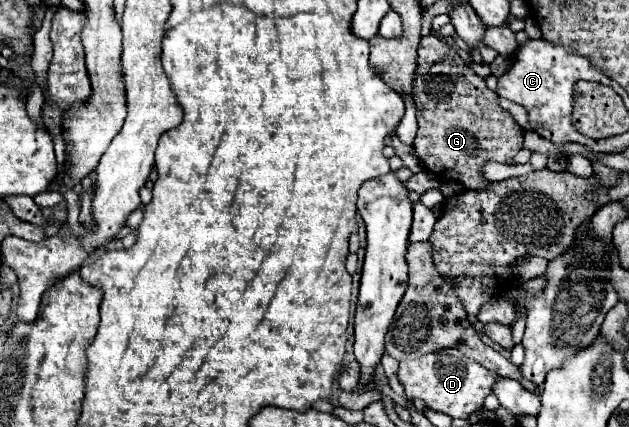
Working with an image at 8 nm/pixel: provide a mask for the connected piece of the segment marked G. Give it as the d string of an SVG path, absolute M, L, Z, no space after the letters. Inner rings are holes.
M430 34L420 40L412 98L418 108L418 134L414 138L418 160L426 170L438 174L442 180L460 182L466 190L488 188L490 182L482 176L482 166L486 162L512 164L524 144L522 128L498 104L498 96L438 36Z

